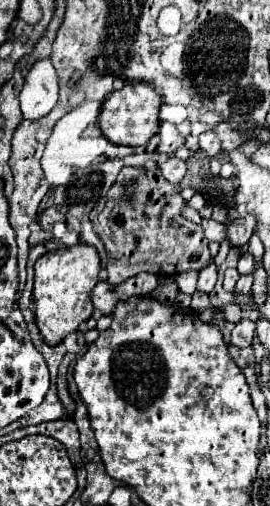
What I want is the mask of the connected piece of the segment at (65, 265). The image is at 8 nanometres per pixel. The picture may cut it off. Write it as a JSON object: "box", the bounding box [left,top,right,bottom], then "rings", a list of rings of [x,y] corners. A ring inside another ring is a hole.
{"box":[34,244,100,346],"rings":[[[76,244],[72,248],[60,248],[38,258],[34,276],[34,314],[40,334],[50,346],[60,344],[68,334],[76,332],[82,322],[92,316],[92,300],[90,292],[100,280],[100,256],[96,248],[88,244]]]}

